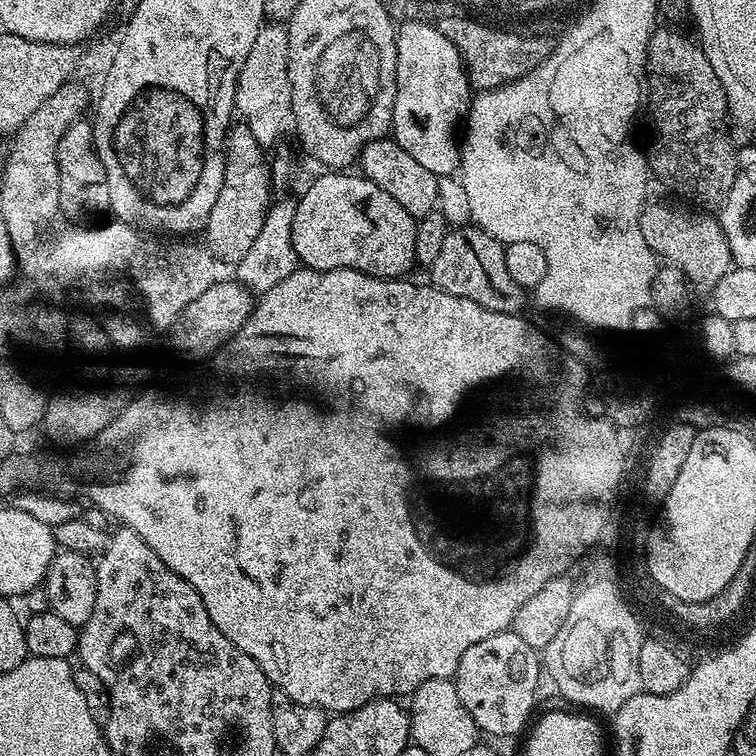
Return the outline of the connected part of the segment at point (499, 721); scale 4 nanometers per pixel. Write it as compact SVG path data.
M509 630L474 642L474 646L462 654L454 679L462 706L470 710L470 718L474 718L485 737L516 736L520 731L523 733L533 719L532 707L536 704L540 672L542 676L542 660L537 649L526 646L518 634Z

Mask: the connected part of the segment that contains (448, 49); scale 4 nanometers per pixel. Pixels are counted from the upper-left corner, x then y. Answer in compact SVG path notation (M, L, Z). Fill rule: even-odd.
M401 23L396 34L396 99L392 111L391 139L396 140L398 146L408 151L424 169L430 170L430 174L437 178L445 178L451 172L453 175L460 167L462 151L458 129L465 119L469 103L468 72L454 42L450 42L450 38L446 38L446 34L442 34L442 30L435 23Z

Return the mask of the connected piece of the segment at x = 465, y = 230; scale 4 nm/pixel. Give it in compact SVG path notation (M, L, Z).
M453 227L446 234L446 242L442 242L438 258L434 258L430 283L433 288L440 288L446 294L470 298L478 302L478 306L486 306L486 310L519 313L524 304L526 289L510 278L506 270L504 249L505 245L478 227Z

